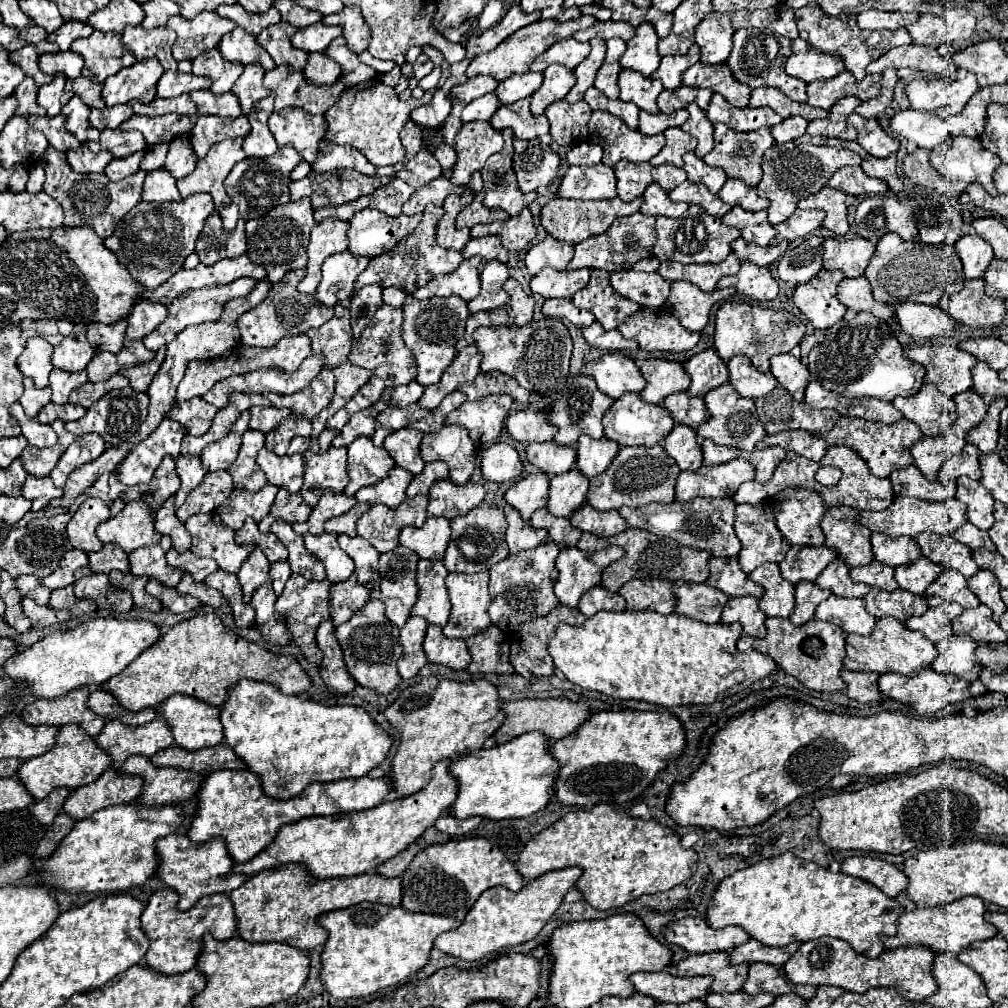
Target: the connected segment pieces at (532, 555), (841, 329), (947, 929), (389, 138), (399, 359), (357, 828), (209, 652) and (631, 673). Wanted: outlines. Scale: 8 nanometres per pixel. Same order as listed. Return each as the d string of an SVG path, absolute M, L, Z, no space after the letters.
M544 542L534 550L508 556L506 560L502 560L502 564L490 568L492 604L488 606L488 614L492 618L492 624L498 626L504 634L516 632L520 624L542 618L558 606L558 598L554 596L554 582L558 578L556 570L558 554L560 548L554 542Z
M860 312L854 320L830 328L824 340L812 348L808 370L826 390L848 398L868 396L888 402L896 396L914 396L922 388L926 374L922 364L916 364L902 354L902 348L892 336L888 324L870 312Z
M966 896L962 900L954 900L946 906L924 906L912 912L904 912L898 918L898 932L896 936L888 938L882 936L886 948L900 948L900 946L926 946L934 952L948 952L958 954L962 948L972 944L974 940L986 940L998 934L994 924L984 920L984 900L980 896Z
M366 80L362 84L356 84L354 88L346 88L336 104L324 114L328 122L326 140L332 144L346 144L360 150L376 168L396 164L404 158L400 130L408 122L410 112L418 106L422 106L422 100L400 100L396 90L392 86L386 86L382 80Z
M382 304L376 314L372 316L372 320L366 324L364 332L362 332L362 346L350 353L349 361L356 366L371 370L374 376L370 378L370 382L366 386L362 386L358 390L358 394L344 406L340 408L330 420L328 420L328 428L330 430L342 430L344 424L350 420L352 414L376 404L382 396L382 392L386 388L392 386L402 386L402 384L410 384L416 378L416 358L414 354L408 350L408 346L402 340L402 310L400 308L392 308Z
M440 760L432 770L430 782L414 796L382 802L362 812L346 812L326 818L302 818L300 822L282 826L274 842L264 848L264 852L256 854L246 864L236 864L230 874L252 876L256 872L278 868L284 864L302 864L316 880L374 872L376 866L402 852L428 826L434 826L436 818L456 800L458 786L448 772L448 764L450 760Z
M212 612L174 624L132 664L128 664L118 676L106 680L100 688L112 694L122 708L138 712L162 704L172 694L186 694L210 706L222 706L226 700L226 688L242 678L272 684L284 694L300 694L310 688L310 678L294 656L276 656L258 644L236 636L232 630L224 628L220 618Z
M650 610L644 612L598 612L582 624L582 628L570 628L560 624L556 634L550 638L548 652L552 662L564 676L586 690L602 692L620 700L642 700L650 704L660 704L666 708L682 704L714 704L724 694L750 688L756 680L770 676L776 670L776 662L760 652L742 654L736 650L736 642L742 634L740 624L702 624L698 620L680 618L676 614L656 614Z

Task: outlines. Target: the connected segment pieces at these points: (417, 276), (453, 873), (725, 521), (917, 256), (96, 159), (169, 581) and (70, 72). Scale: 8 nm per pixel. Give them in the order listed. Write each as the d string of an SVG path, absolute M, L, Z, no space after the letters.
M426 206L424 210L424 218L422 222L418 224L416 232L412 232L410 236L406 236L404 240L400 240L388 254L382 254L382 256L376 256L370 260L368 268L358 276L356 280L356 288L354 288L354 294L368 286L368 284L380 284L382 288L388 288L388 286L394 286L394 288L400 288L402 292L406 294L412 294L414 290L418 290L420 286L424 286L428 280L432 280L434 276L438 274L450 274L458 268L458 264L464 260L460 252L456 250L446 250L446 248L440 248L436 244L436 224L438 220L442 218L444 210L438 208L438 206Z
M486 838L450 840L446 844L428 846L414 856L402 874L402 908L406 912L462 920L478 896L492 886L504 886L518 892L524 886L524 878L518 874L516 866Z
M698 498L694 502L672 502L672 504L648 504L642 508L622 508L620 516L628 522L630 528L648 530L656 536L676 538L682 546L694 550L708 550L712 556L738 556L740 540L734 534L734 510L736 504L730 498Z
M884 234L878 244L876 252L864 272L864 276L872 284L874 300L884 304L898 304L898 302L916 302L916 304L930 304L936 306L942 296L954 294L964 284L962 262L954 250L954 246L940 244L940 246L926 246L922 242L902 240L898 234Z
M82 144L78 148L78 152L70 152L68 156L68 164L72 166L74 172L80 172L80 174L94 174L94 172L104 172L104 168L108 166L108 162L112 160L114 156L110 156L110 152L106 150L100 150L98 154L90 152L86 148L86 144Z
M162 536L162 540L154 546L144 546L134 550L130 558L130 572L134 576L148 576L158 580L160 584L174 588L184 572L178 572L176 568L166 566L166 552L170 550L170 538Z
M58 52L58 54L42 54L40 56L40 70L50 76L64 74L68 80L76 80L84 68L82 56L76 52Z

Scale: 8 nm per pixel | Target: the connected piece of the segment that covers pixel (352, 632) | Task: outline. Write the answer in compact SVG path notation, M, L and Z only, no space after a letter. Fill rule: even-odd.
M370 600L364 608L354 612L354 616L336 628L336 638L344 652L344 662L350 676L376 694L392 692L402 678L398 676L398 658L402 656L402 644L398 642L398 628L384 616L384 604L380 600Z

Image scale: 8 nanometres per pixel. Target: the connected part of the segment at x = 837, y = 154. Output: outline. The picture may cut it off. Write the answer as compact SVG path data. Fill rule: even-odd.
M776 144L772 146L764 156L764 178L758 184L758 196L768 198L768 222L772 226L784 222L798 206L800 198L806 198L810 194L820 192L832 174L840 170L842 166L860 166L860 156L852 150L842 148L830 148L830 146L812 146L812 144Z

